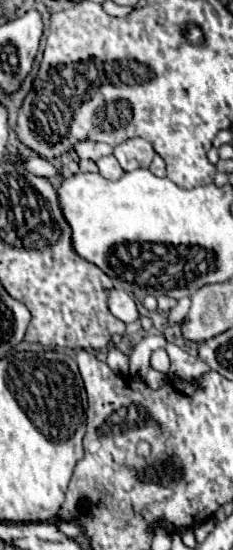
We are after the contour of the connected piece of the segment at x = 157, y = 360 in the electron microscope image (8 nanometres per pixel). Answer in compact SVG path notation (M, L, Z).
M160 348L152 353L150 365L155 370L163 374L168 374L170 368L170 359L164 348Z

